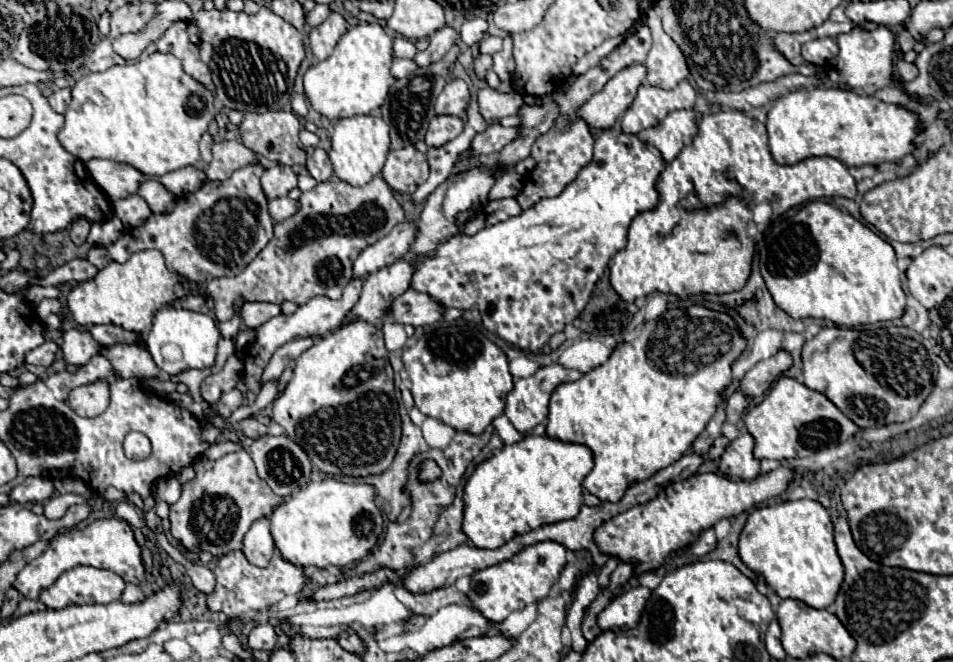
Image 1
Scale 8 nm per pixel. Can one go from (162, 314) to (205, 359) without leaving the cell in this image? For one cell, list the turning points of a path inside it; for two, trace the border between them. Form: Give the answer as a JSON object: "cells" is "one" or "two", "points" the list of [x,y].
{"cells":"one","points":[[182,339]]}

